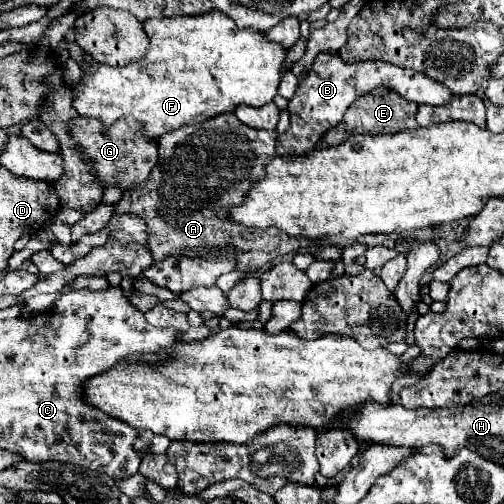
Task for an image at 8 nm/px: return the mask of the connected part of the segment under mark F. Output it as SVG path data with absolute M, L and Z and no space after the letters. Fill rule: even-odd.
M214 10L214 12L206 12L202 16L172 16L170 20L144 20L144 30L146 34L150 36L150 48L148 48L148 54L144 60L140 62L134 62L134 64L128 64L124 68L110 68L106 64L96 64L96 62L86 62L84 64L84 78L82 82L74 88L74 108L80 116L92 116L92 118L98 118L102 124L110 126L114 124L118 118L122 116L132 116L136 118L138 122L142 122L146 126L146 134L154 136L154 138L160 138L162 134L166 132L174 132L182 126L188 126L188 124L202 124L218 114L224 114L224 112L236 112L238 104L248 104L248 106L264 106L268 102L272 102L272 98L278 94L278 88L280 88L280 82L282 82L282 76L286 72L290 72L290 68L286 68L286 54L288 50L282 46L282 44L276 44L272 40L266 40L266 34L264 32L258 32L254 28L238 28L234 24L234 20L230 20L230 16Z

